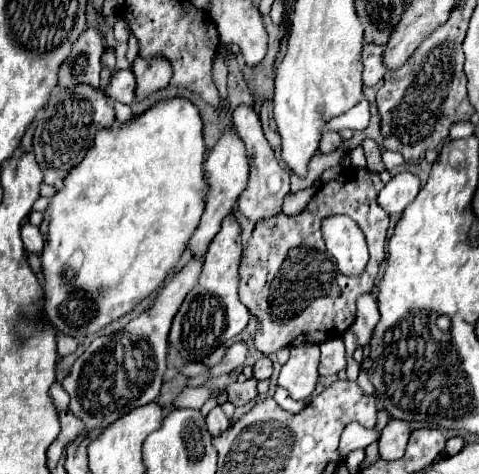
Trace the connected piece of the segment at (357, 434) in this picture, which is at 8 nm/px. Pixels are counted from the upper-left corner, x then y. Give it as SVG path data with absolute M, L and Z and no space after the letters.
M349 423L341 435L341 455L347 457L353 449L365 449L369 447L373 441L379 439L379 429L373 427L373 429L365 429L357 423Z

